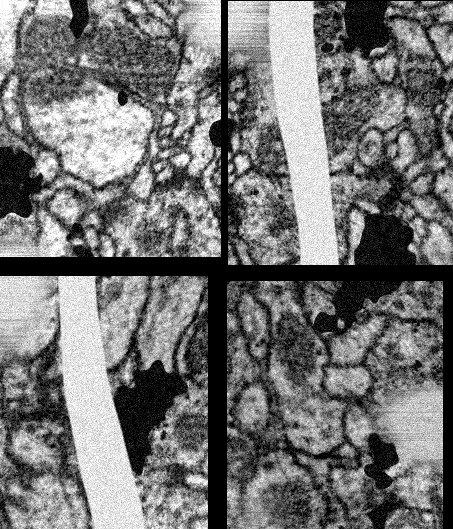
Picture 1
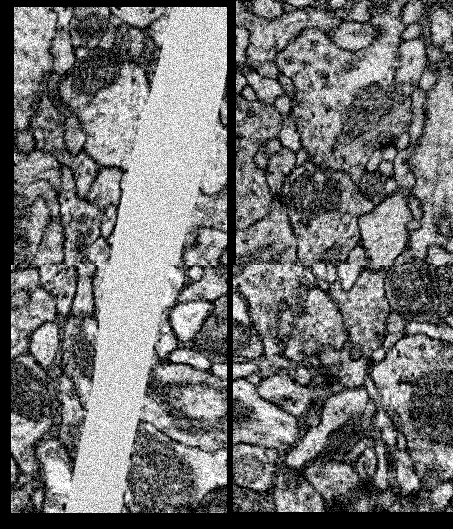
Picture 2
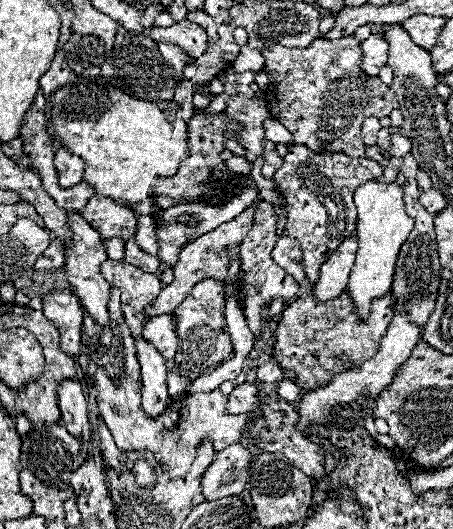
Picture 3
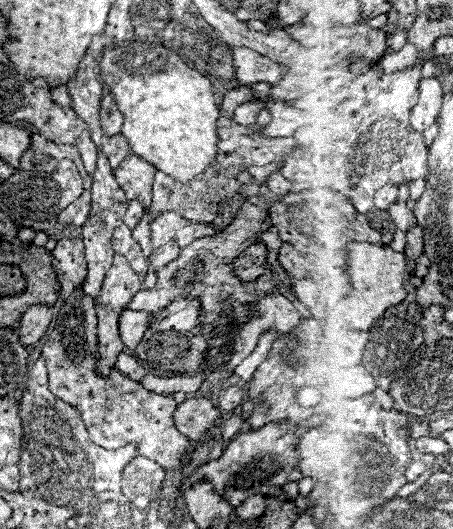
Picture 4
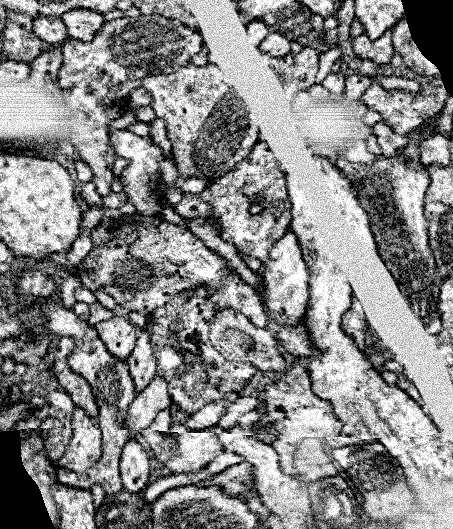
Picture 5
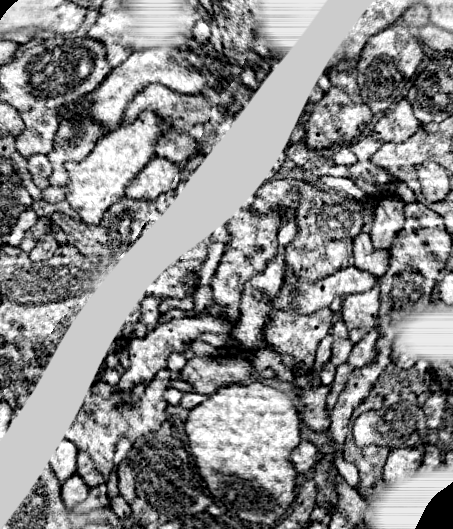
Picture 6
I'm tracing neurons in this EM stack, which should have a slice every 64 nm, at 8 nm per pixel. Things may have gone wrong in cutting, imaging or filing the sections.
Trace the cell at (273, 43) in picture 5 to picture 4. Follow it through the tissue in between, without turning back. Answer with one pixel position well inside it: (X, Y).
(426, 113)

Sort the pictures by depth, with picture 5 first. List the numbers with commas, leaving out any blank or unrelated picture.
5, 1, 6, 3, 4, 2

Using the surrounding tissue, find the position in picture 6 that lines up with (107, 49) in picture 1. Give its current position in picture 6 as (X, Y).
(176, 499)

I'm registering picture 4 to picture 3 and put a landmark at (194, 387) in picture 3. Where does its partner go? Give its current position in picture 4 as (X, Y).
(143, 383)

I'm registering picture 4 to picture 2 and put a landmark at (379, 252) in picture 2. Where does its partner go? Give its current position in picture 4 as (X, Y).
(375, 290)

